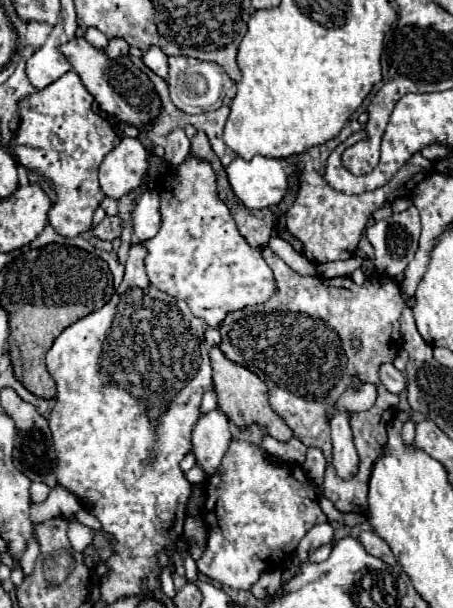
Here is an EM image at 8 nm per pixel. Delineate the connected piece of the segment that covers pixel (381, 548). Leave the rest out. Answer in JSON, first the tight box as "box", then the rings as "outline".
{"box":[359,531,397,567],"outline":[[[363,531],[363,533],[359,535],[359,541],[361,541],[363,547],[367,549],[367,553],[371,553],[371,555],[383,559],[383,561],[385,561],[387,565],[391,565],[391,567],[397,565],[397,559],[393,557],[389,545],[387,545],[379,535],[375,535],[373,531]]]}

